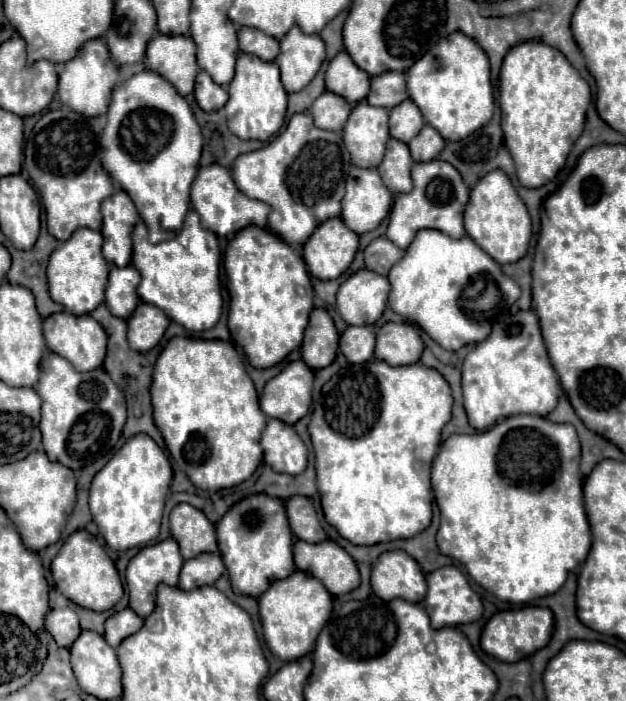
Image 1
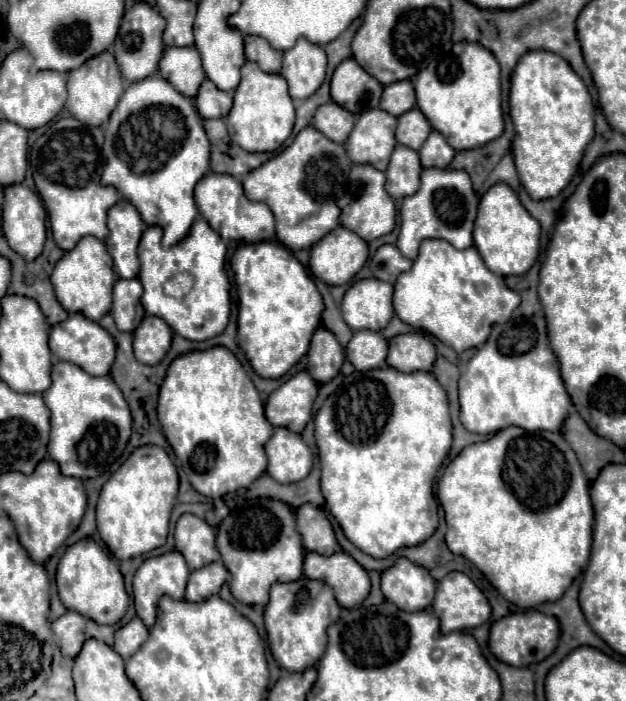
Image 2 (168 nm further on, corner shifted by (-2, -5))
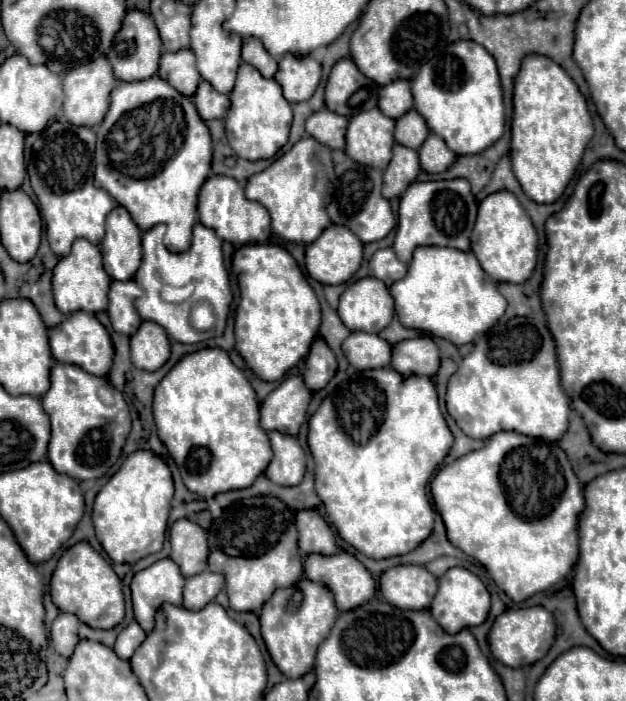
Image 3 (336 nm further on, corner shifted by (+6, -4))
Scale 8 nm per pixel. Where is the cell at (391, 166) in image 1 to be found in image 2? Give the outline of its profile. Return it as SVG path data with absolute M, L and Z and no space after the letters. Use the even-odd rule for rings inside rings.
M396 145L390 165L386 169L386 177L388 177L386 191L394 199L414 195L420 187L420 171L422 171L422 163L418 153L410 147Z

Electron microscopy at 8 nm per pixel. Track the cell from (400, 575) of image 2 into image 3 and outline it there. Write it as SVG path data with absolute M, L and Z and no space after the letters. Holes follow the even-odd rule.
M400 564L380 576L380 592L384 600L402 610L424 610L436 594L436 576L424 566Z

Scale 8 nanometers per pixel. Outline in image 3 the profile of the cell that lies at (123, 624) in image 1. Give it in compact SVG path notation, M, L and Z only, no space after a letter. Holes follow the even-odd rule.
M130 622L116 638L114 642L114 652L122 658L122 660L128 660L134 650L140 646L140 642L144 642L146 638L146 632L136 624L136 622Z

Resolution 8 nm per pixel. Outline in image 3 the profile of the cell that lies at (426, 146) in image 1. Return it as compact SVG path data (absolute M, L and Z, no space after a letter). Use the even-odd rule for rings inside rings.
M430 134L424 144L418 148L420 154L420 166L426 172L444 172L452 162L454 162L454 154L452 150L448 150L448 146L444 146L444 140L436 134Z

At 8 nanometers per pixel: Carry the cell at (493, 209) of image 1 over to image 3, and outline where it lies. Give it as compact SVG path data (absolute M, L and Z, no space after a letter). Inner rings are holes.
M508 190L488 194L478 206L478 218L470 236L472 252L476 254L482 270L496 282L526 282L536 266L538 236L532 220Z

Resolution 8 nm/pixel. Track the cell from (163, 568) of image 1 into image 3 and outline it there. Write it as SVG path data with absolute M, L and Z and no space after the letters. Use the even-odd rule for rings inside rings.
M162 558L152 566L134 574L132 590L132 608L136 622L144 632L150 632L154 626L154 614L160 604L182 604L182 586L184 576L180 574L176 562Z

